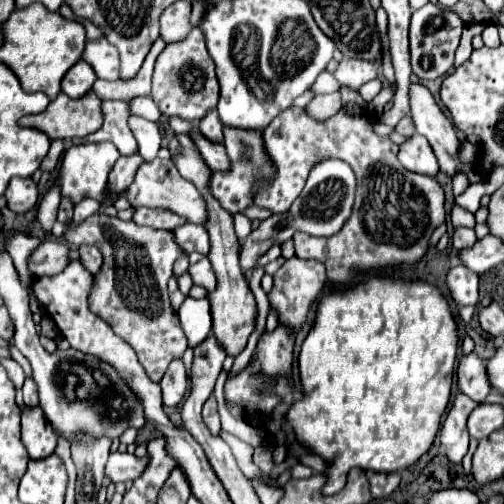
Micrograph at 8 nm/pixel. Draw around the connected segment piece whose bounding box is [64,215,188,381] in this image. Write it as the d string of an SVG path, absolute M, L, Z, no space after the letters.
M92 215L76 229L68 225L64 239L74 245L94 245L100 249L104 263L96 273L92 293L88 295L90 311L100 315L116 335L130 343L148 377L160 381L170 361L180 359L188 347L178 317L170 309L166 291L172 265L184 255L176 245L172 231L140 227L134 221L120 221L118 217Z

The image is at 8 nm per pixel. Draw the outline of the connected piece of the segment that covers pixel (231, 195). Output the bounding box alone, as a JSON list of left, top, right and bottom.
[210,129,272,213]

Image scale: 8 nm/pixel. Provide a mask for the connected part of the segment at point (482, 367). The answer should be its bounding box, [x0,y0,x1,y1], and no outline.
[458,351,492,403]

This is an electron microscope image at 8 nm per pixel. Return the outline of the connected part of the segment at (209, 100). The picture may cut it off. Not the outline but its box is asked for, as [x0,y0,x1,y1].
[152,29,218,121]

